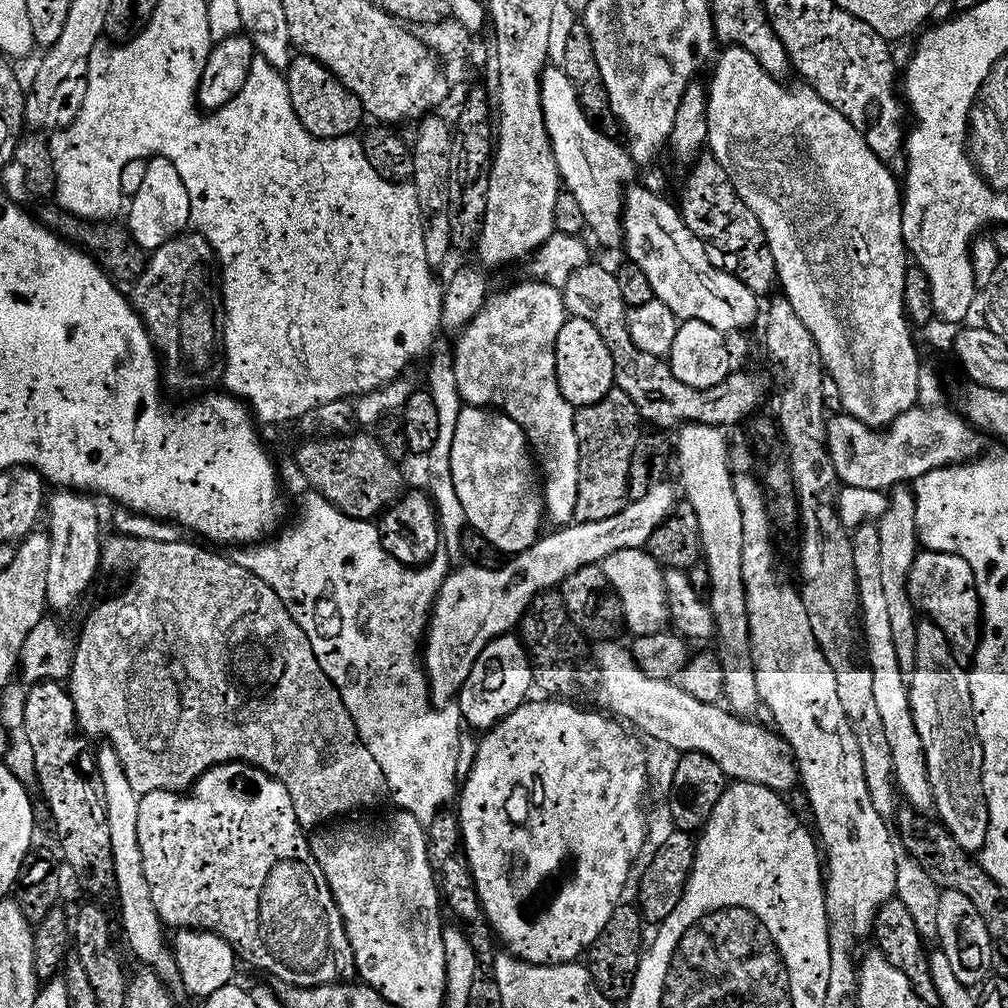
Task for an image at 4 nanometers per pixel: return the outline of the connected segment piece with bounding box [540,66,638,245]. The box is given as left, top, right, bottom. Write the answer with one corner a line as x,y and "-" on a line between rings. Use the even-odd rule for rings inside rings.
545,67
544,75
540,77
540,93
552,153
558,162
560,179
567,195
569,192
576,199
585,222
596,231
602,243
619,245
626,186
633,183
632,175
638,172
631,151
625,145
623,148
620,140
611,140
600,133
599,127
584,112
563,67

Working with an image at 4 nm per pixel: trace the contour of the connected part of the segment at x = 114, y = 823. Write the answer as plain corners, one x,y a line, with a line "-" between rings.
104,746
100,752
100,788
104,801
104,810
108,815
110,828
110,846
116,871
115,895
120,895
120,924
124,927
124,936
128,939
128,948
141,960
147,971
153,972
167,986
180,984
180,971
176,961
176,953
170,947
170,940
164,937
165,925
156,915
148,893
148,883
142,866
142,856
138,846
138,810
140,796
137,789
130,786
130,778
126,778
126,770
111,747

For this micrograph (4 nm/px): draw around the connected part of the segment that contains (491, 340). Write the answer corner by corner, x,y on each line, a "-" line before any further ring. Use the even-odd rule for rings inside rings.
531,282
532,284
516,284
513,288
508,288
505,292
489,295
484,301
483,308
480,313
475,316
467,328
459,333
460,341
456,344
456,360
451,361
452,369
456,375
458,382
458,390
460,391
461,401
465,405
473,408
491,408
498,412
503,412
505,416
512,416
514,422
518,422
518,426
522,426
522,430
526,434
531,451
534,453
535,459
538,461
539,471
542,473
542,499
544,501
544,510
549,521
553,520
556,526
567,526
573,523
577,498
578,498
578,478
580,477
580,447
578,446
578,434
576,433
576,413
577,409
573,408
570,402
566,402
566,398
562,394
562,390
558,386
558,378
556,377
556,343
558,342
558,334
562,330
562,326
568,321
570,315
564,307
564,293
561,289
552,288
547,282

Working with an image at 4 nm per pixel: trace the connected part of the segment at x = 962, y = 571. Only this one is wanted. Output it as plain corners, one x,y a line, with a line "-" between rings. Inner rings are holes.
921,551
909,572
907,590
913,605
945,632
958,663
971,665
976,659
976,649
980,647
982,609
970,562
954,554

